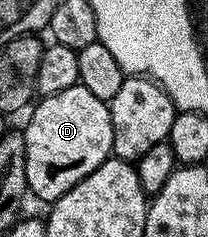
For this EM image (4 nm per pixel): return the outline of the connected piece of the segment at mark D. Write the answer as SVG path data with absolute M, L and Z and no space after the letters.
M81 85L39 98L29 115L24 134L26 186L31 196L47 201L58 199L111 158L114 138L107 100L88 93Z

